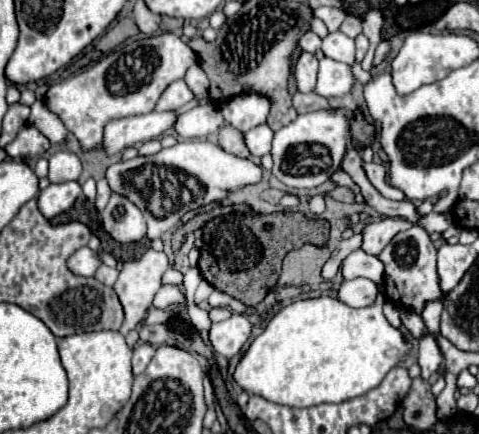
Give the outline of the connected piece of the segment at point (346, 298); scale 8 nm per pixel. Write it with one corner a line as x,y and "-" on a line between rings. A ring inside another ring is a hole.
366,278
346,280
346,282
342,282
342,286
338,290
338,298
352,308
370,306
370,304
374,304
376,296
378,296
378,284
372,280
366,280

